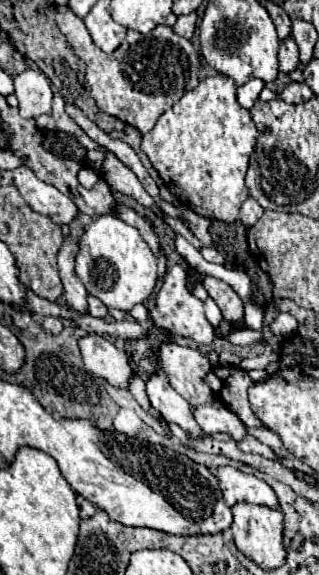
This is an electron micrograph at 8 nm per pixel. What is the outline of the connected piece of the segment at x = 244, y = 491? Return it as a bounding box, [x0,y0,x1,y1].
[217,465,279,509]

